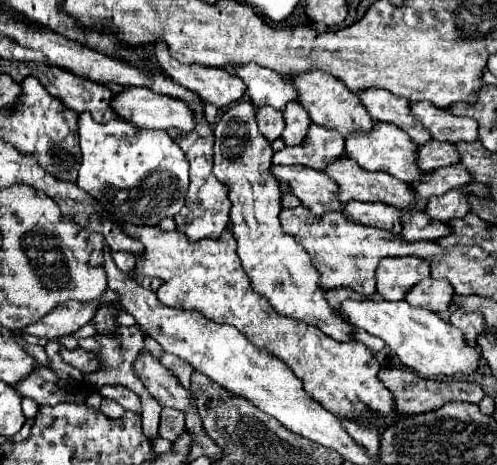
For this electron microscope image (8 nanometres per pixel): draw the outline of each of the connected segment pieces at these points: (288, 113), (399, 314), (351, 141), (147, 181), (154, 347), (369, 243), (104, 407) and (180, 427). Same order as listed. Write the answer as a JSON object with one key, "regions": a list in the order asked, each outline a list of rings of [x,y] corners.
{"regions":[[[[290,102],[290,106],[286,106],[286,110],[284,110],[284,120],[286,120],[286,128],[282,132],[284,142],[288,146],[302,144],[302,140],[306,138],[308,126],[312,124],[306,110],[298,102]]],[[[346,300],[342,302],[342,312],[348,316],[352,326],[382,338],[386,346],[390,346],[398,354],[400,362],[412,372],[418,372],[420,376],[428,378],[428,376],[472,374],[480,368],[480,352],[474,346],[466,344],[462,330],[444,322],[438,314],[430,310],[418,310],[410,306],[406,300],[400,302]]],[[[378,122],[370,134],[352,134],[346,140],[346,154],[370,172],[388,172],[406,184],[424,180],[424,172],[418,168],[418,146],[414,146],[414,142],[410,142],[410,136],[396,126]]],[[[80,114],[78,118],[80,148],[82,148],[82,166],[78,174],[78,186],[94,196],[112,216],[122,222],[136,226],[156,226],[164,218],[172,218],[184,206],[188,190],[188,162],[182,150],[172,142],[170,134],[164,130],[136,130],[130,122],[114,118],[108,124],[98,124],[90,114]]],[[[144,332],[144,348],[142,348],[142,352],[152,354],[154,358],[160,358],[164,354],[164,350],[158,346],[158,342],[154,342],[154,338],[150,338],[146,332]]],[[[289,208],[282,209],[279,215],[280,223],[284,232],[292,234],[296,238],[296,242],[310,254],[312,266],[320,272],[322,290],[346,286],[358,294],[372,298],[376,292],[372,288],[374,270],[384,256],[392,256],[392,250],[390,250],[392,242],[398,242],[398,240],[403,242],[402,237],[372,228],[372,226],[352,222],[352,220],[348,220],[348,216],[344,212],[326,214],[322,218],[316,218],[306,208],[298,208],[298,210],[302,210],[302,212],[298,212],[298,228],[294,228],[296,213]]],[[[103,398],[100,406],[100,411],[111,419],[119,419],[121,418],[125,410],[120,406],[118,403],[114,402],[113,400]]],[[[162,408],[160,412],[160,436],[174,440],[184,432],[184,414],[174,408]]]]}

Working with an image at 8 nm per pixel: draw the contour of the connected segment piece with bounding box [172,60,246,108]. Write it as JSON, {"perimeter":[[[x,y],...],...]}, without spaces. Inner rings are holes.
{"perimeter":[[[174,60],[174,82],[196,92],[202,102],[210,102],[216,108],[230,106],[246,94],[246,84],[236,74],[226,70],[206,70],[204,66],[186,66]]]}

